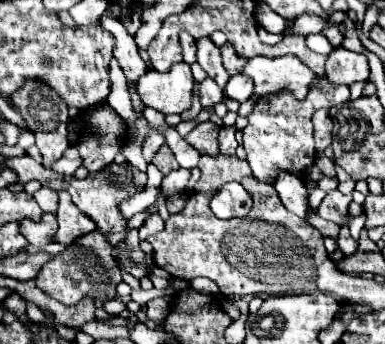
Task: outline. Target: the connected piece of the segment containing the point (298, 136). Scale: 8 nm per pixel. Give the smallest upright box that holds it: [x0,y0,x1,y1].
[244,78,350,188]

